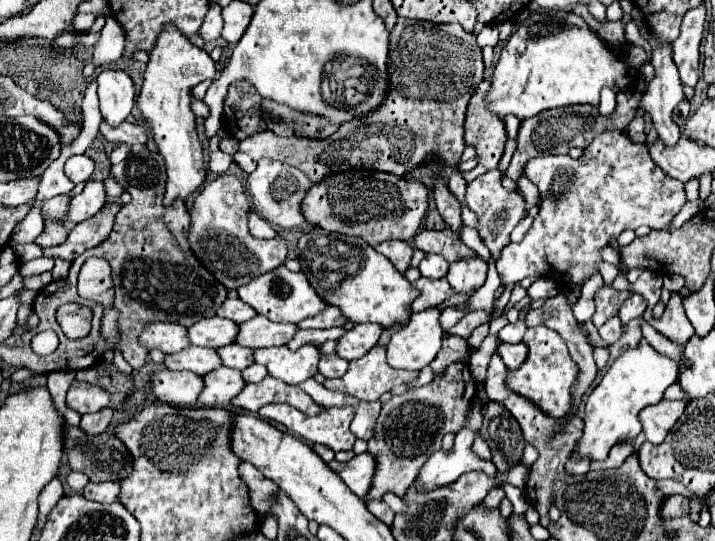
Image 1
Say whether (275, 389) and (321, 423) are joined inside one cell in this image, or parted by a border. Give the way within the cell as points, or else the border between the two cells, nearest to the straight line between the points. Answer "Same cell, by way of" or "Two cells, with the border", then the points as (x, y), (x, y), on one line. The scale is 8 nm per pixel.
Two cells, with the border (257, 414), (258, 410), (266, 406), (266, 404), (284, 403), (295, 406), (308, 416), (315, 416), (322, 411), (323, 405)

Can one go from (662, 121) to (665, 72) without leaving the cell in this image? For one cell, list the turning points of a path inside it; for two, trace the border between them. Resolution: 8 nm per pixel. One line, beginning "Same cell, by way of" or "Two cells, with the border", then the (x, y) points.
Same cell, by way of (663, 120)

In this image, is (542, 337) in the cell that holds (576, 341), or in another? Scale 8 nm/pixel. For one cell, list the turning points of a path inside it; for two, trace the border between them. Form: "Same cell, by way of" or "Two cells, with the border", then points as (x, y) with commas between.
Two cells, with the border (526, 328), (543, 324), (545, 327), (558, 332), (564, 339), (572, 360), (578, 365), (579, 374), (570, 390), (571, 408), (566, 412), (563, 419)

